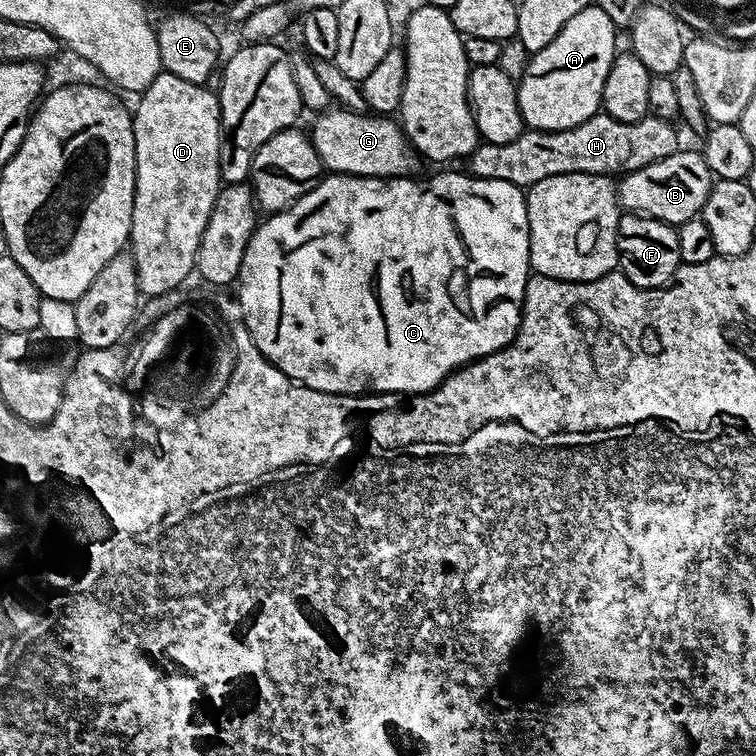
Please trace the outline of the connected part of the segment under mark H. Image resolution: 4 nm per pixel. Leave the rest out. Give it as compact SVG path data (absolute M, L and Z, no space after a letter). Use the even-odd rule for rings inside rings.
M597 114L586 118L586 122L566 130L554 130L553 132L525 130L521 136L514 138L514 142L505 144L481 142L477 144L471 156L467 157L467 171L483 180L510 182L525 190L531 188L533 184L542 182L542 178L550 178L558 174L590 174L591 176L616 178L626 172L642 170L646 166L650 166L650 162L658 162L677 152L676 132L672 127L673 125L669 121L651 114L644 116L638 122L618 122L610 115Z

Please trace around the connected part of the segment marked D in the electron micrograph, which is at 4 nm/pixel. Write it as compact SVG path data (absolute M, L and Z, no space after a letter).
M160 71L146 86L144 92L139 93L140 100L134 107L132 117L132 129L134 130L134 142L136 143L136 193L134 194L134 210L132 211L132 235L130 237L130 251L136 263L136 274L140 295L144 298L161 296L167 292L175 292L181 287L180 283L189 275L193 275L196 266L196 251L202 238L202 230L206 230L206 222L210 218L210 210L214 210L214 198L220 193L222 181L220 178L220 98L217 93L211 92L202 84L186 82L186 78L178 78L169 72Z

